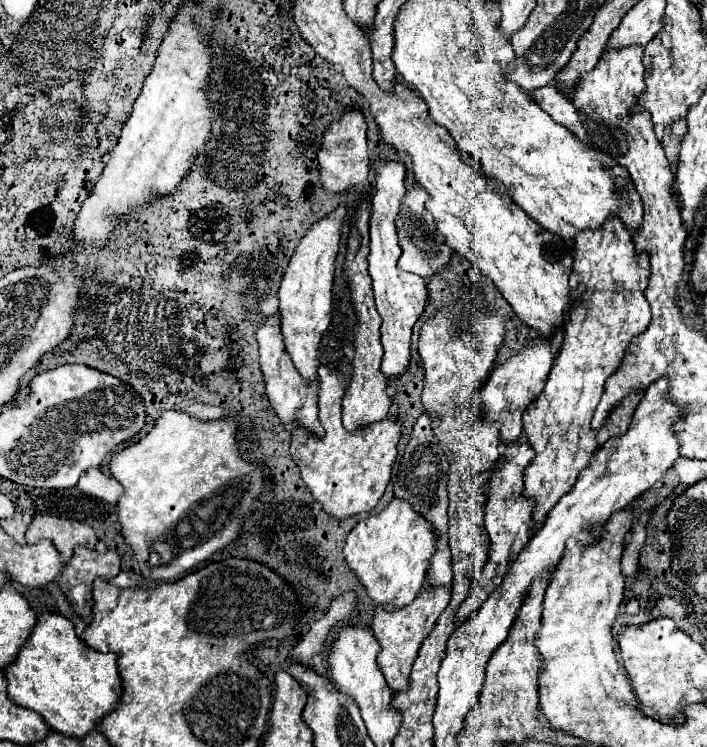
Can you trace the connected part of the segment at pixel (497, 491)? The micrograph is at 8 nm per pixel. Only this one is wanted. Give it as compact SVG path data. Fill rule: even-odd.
M509 444L509 446L505 446L503 458L507 464L503 464L501 468L497 468L493 472L493 476L489 480L487 504L485 504L485 528L487 528L487 534L491 540L489 558L487 558L487 564L483 568L481 576L473 580L473 586L471 586L471 592L469 592L465 604L461 604L461 608L457 610L455 624L463 624L463 620L471 618L475 614L475 610L491 596L491 592L497 588L497 584L501 584L501 580L509 572L517 554L523 550L527 540L533 536L531 534L531 514L535 508L535 500L521 496L523 470L527 468L527 462L533 460L533 450L529 448L529 444L523 444L519 448L515 448L515 444Z

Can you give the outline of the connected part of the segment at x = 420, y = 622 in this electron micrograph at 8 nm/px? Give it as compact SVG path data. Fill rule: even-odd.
M437 588L437 590L423 590L417 596L417 600L413 600L411 604L407 604L401 610L395 610L395 612L385 612L383 608L375 610L371 630L377 634L377 640L381 644L377 664L393 692L405 692L409 688L409 672L411 672L413 660L417 658L419 646L425 640L425 636L433 630L437 618L447 608L449 600L451 600L451 590Z

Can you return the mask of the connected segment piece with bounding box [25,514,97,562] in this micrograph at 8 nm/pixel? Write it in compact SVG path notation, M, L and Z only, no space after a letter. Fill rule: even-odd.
M56 514L35 515L29 524L25 532L27 544L35 544L43 538L53 542L53 546L61 552L65 562L73 556L75 546L85 546L93 550L97 544L97 536L88 524L62 518Z

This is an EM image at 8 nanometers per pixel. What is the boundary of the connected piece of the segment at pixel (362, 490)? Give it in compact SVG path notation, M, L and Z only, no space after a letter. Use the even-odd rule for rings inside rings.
M341 362L341 370L329 370L325 364L319 370L319 422L325 428L325 436L317 438L305 432L305 428L295 428L291 438L291 458L297 464L303 482L311 490L313 498L321 508L337 518L345 520L355 514L369 512L381 500L389 480L391 466L397 456L397 442L401 440L401 424L389 416L381 424L371 424L369 428L359 428L357 432L345 432L341 424L341 396L345 394L345 384L351 378L351 364Z

